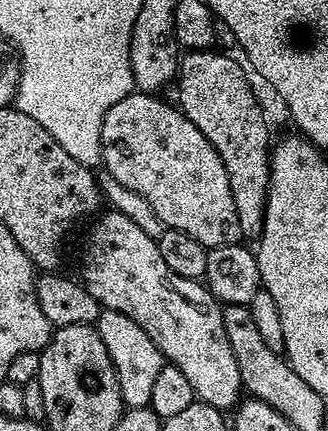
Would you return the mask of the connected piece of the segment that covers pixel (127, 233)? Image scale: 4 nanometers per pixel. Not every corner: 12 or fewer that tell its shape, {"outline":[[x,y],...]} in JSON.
{"outline":[[103,211],[83,288],[129,315],[198,400],[245,390],[206,284],[173,272],[158,240]]}

